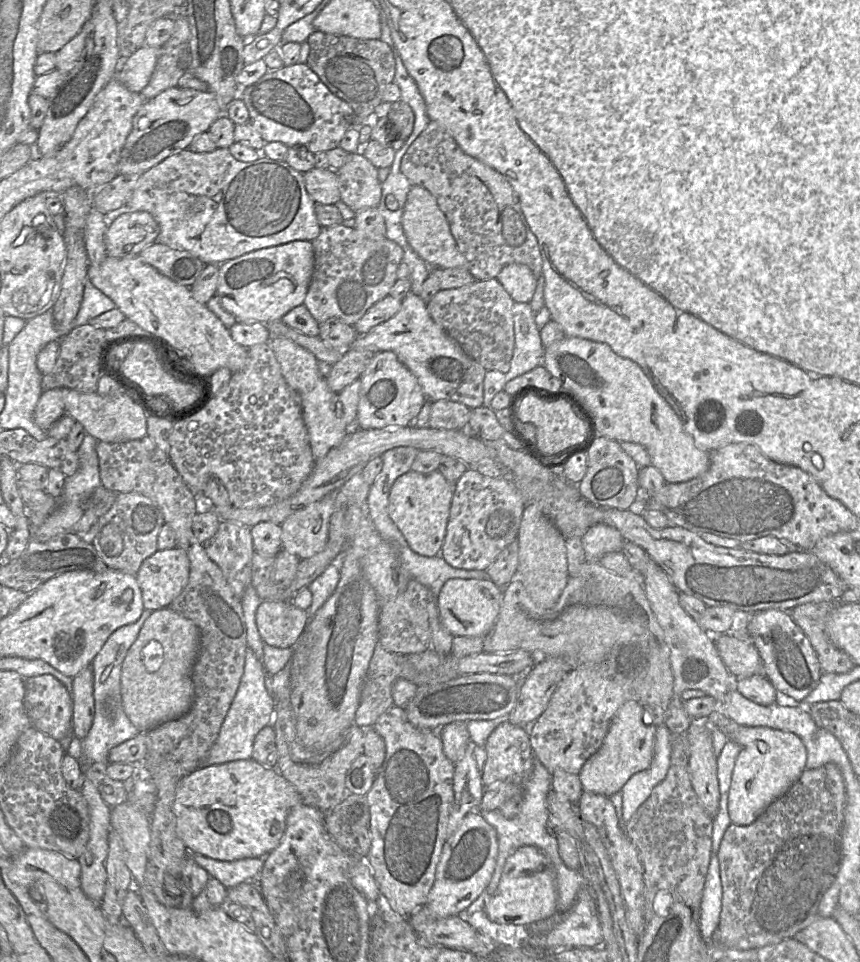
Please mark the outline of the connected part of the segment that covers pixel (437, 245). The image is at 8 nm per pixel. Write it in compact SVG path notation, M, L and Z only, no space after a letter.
M411 187L403 209L402 227L409 245L430 267L468 269L468 262L457 247L445 214L426 188Z

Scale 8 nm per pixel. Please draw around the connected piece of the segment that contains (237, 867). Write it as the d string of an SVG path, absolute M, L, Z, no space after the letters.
M187 852L187 855L227 889L244 882L255 881L264 864L264 858L261 857L220 861L199 853Z

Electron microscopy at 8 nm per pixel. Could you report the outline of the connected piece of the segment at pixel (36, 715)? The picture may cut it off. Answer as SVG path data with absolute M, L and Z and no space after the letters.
M47 674L23 678L23 688L31 726L58 742L72 734L72 692Z

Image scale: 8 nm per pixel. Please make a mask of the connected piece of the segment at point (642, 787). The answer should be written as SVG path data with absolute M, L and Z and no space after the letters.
M664 725L656 726L654 755L651 765L633 774L622 786L622 819L627 822L648 798L652 789L662 782L670 765L671 732Z

